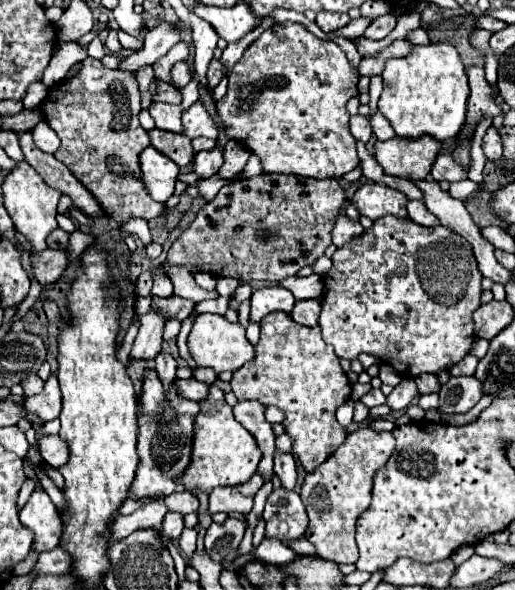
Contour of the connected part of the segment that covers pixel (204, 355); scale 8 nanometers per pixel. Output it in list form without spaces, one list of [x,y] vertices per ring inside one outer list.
[[[200,313],[194,319],[192,331],[188,335],[188,351],[196,361],[196,367],[210,367],[218,375],[224,371],[238,371],[246,361],[254,357],[254,347],[246,339],[244,327],[240,323],[230,323],[226,317],[214,313]]]

